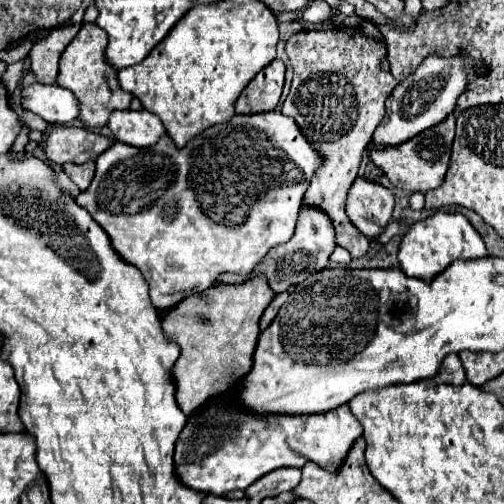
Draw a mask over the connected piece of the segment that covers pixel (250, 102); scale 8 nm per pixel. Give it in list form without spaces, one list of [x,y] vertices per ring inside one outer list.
[[[273,59],[267,67],[263,67],[255,79],[243,89],[235,103],[237,113],[263,113],[277,107],[281,89],[283,89],[285,65],[281,59]]]

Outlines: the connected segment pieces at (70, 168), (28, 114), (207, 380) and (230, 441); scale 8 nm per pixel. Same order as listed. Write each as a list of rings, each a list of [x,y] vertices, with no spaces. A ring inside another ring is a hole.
[[[65,163],[65,173],[73,179],[73,183],[77,183],[77,187],[81,191],[85,191],[95,175],[95,163],[83,163],[83,165],[75,165],[75,163]]]
[[[24,110],[20,116],[22,128],[29,127],[31,130],[38,130],[44,132],[47,129],[48,124],[38,115],[31,111]]]
[[[259,275],[245,283],[219,283],[199,295],[193,293],[169,311],[159,313],[165,337],[181,349],[181,355],[171,369],[171,377],[175,383],[177,405],[185,415],[191,415],[195,407],[215,393],[225,391],[249,371],[251,355],[259,337],[257,323],[273,297],[275,293],[271,291],[269,281]]]
[[[223,395],[221,399],[215,399],[207,409],[203,409],[201,415],[189,417],[189,423],[185,425],[175,445],[175,473],[185,487],[223,497],[229,491],[247,489],[253,481],[257,481],[257,477],[263,477],[265,473],[279,467],[303,467],[307,461],[315,461],[329,471],[337,471],[353,441],[361,435],[363,427],[347,405],[337,407],[337,411],[329,411],[327,415],[307,415],[307,419],[283,415],[259,419],[257,415],[247,415],[245,411],[239,411],[239,407],[229,401],[229,395]]]

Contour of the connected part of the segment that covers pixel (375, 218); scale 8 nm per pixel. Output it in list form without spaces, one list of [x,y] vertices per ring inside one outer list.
[[[357,179],[347,195],[347,215],[355,227],[375,241],[391,221],[395,195],[381,183]]]

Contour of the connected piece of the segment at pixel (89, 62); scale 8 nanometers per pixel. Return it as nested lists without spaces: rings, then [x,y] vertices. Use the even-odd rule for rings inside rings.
[[[83,23],[81,31],[63,51],[61,63],[59,63],[57,85],[71,89],[75,93],[75,97],[81,103],[79,119],[87,127],[103,127],[113,109],[129,109],[129,103],[133,99],[131,93],[119,87],[117,69],[111,63],[107,63],[107,57],[105,57],[107,43],[109,43],[109,35],[103,33],[101,27],[97,27],[95,23]]]

